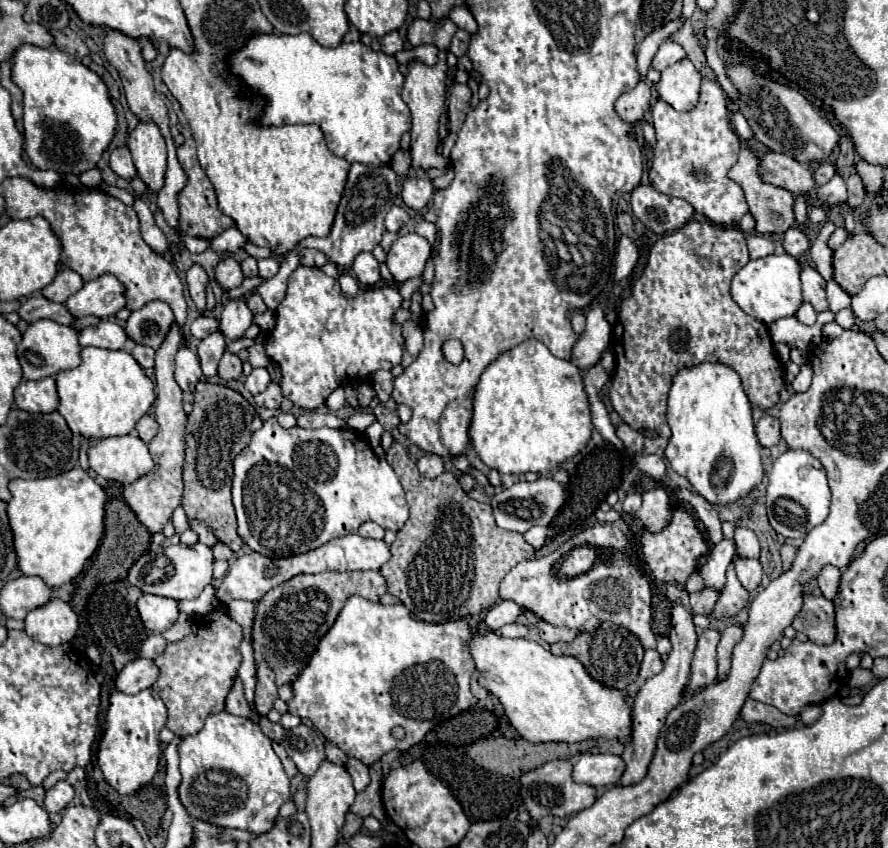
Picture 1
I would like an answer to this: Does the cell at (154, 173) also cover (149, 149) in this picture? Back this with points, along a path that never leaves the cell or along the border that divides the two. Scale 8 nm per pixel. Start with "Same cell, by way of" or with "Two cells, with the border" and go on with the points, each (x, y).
Same cell, by way of (151, 162)

